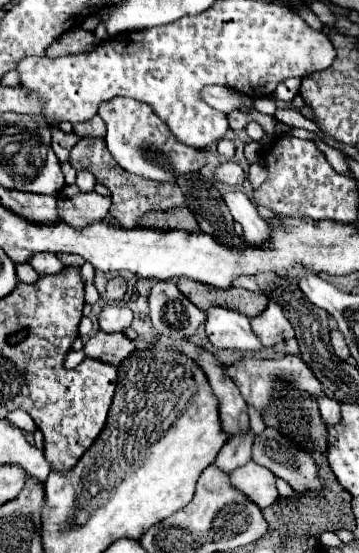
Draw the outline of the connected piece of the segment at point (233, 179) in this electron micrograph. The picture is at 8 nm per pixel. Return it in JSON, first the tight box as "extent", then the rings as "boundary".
{"extent":[216,161,246,185],"boundary":[[[230,161],[230,163],[224,163],[216,169],[216,179],[222,183],[228,183],[228,185],[242,185],[246,175],[238,163]]]}

